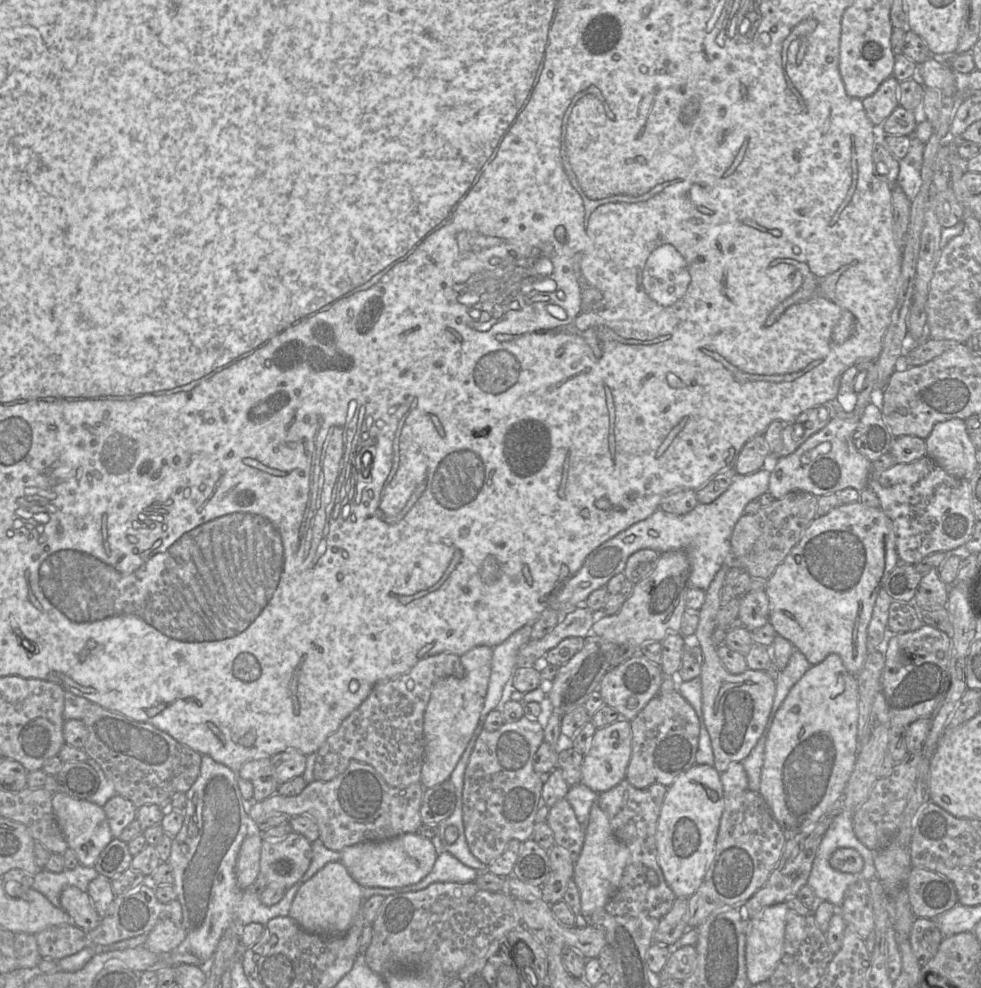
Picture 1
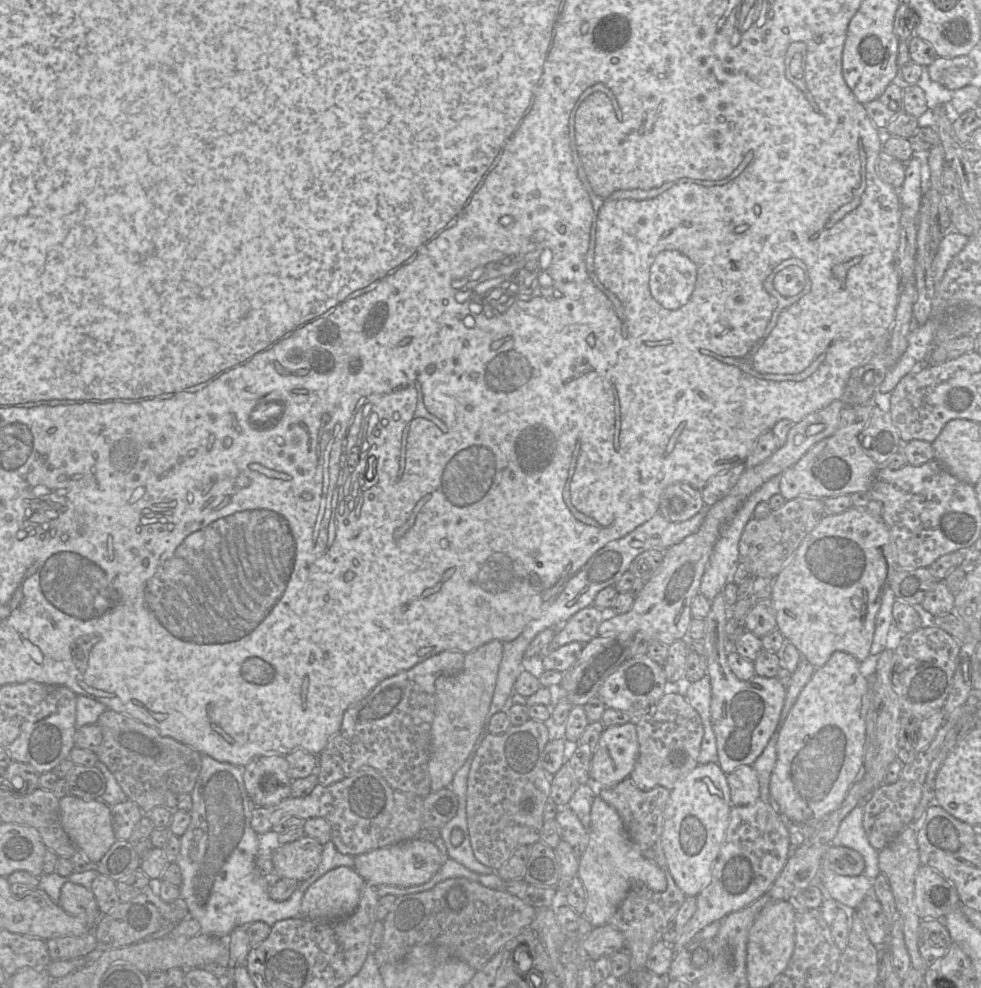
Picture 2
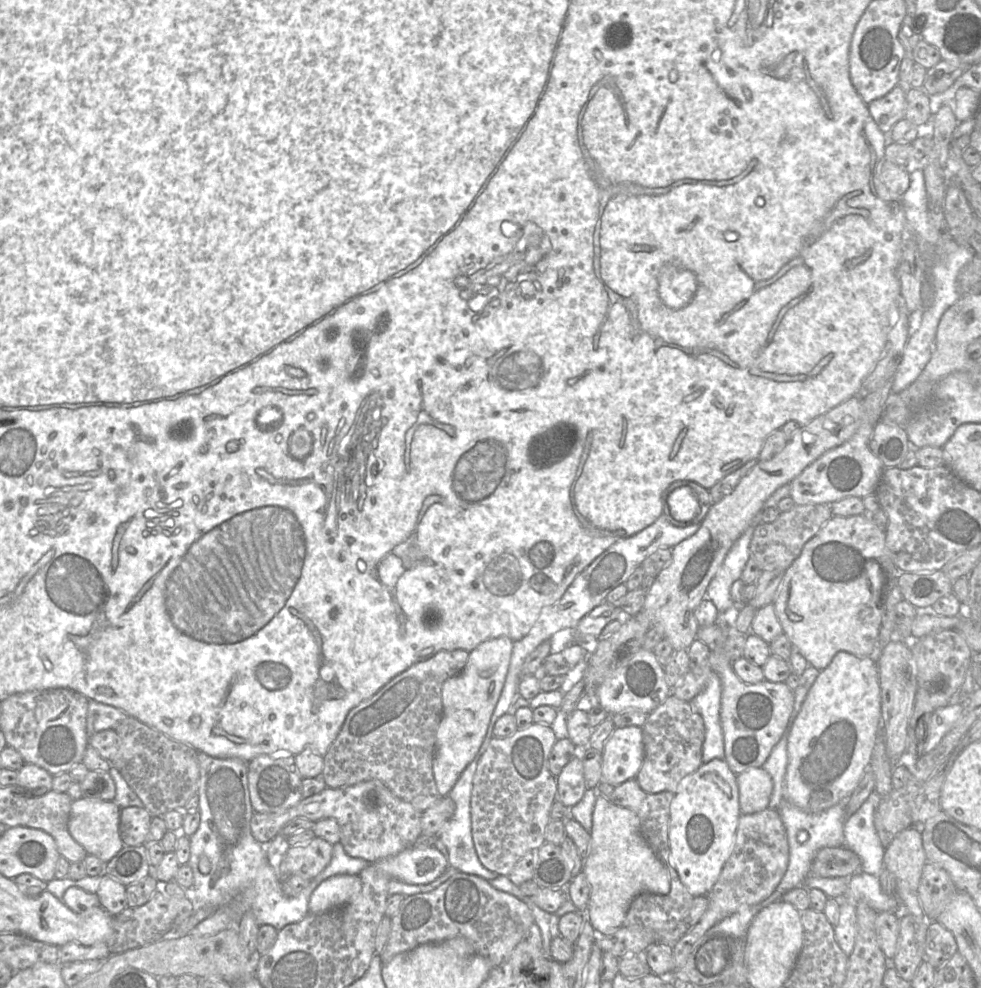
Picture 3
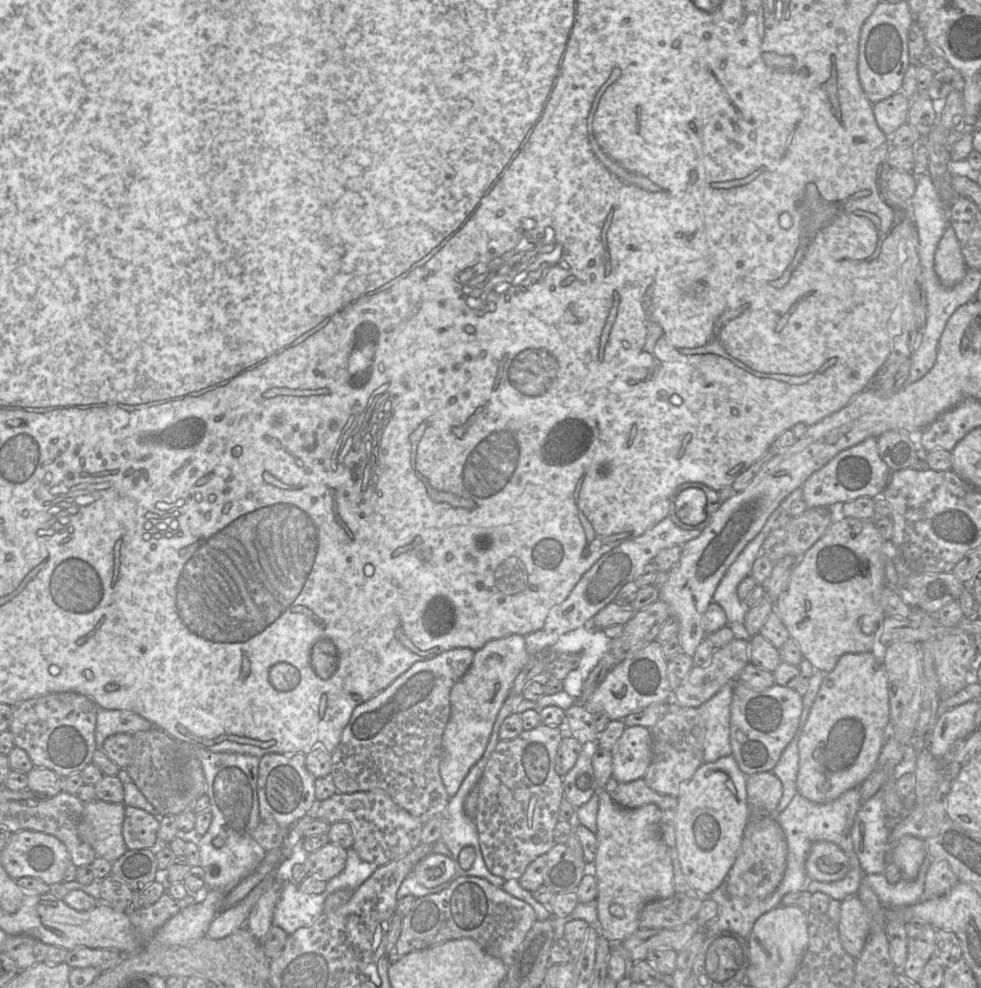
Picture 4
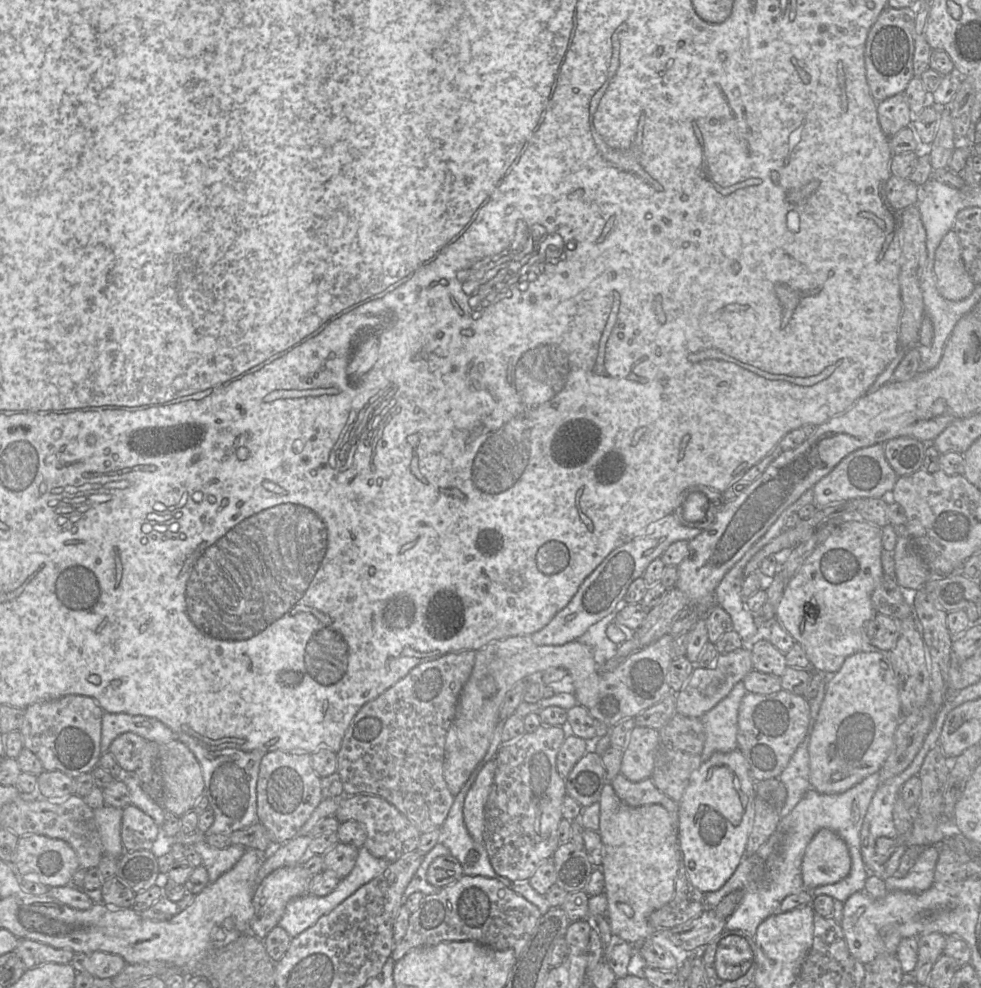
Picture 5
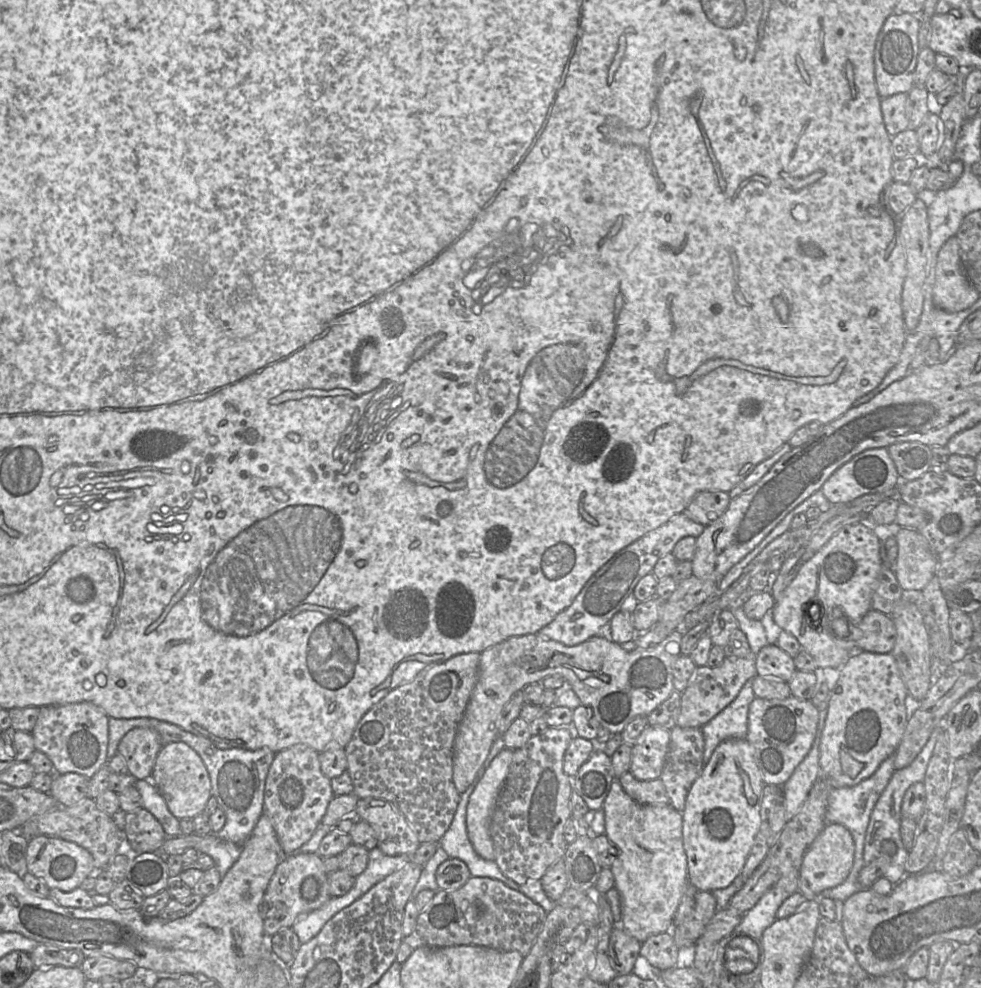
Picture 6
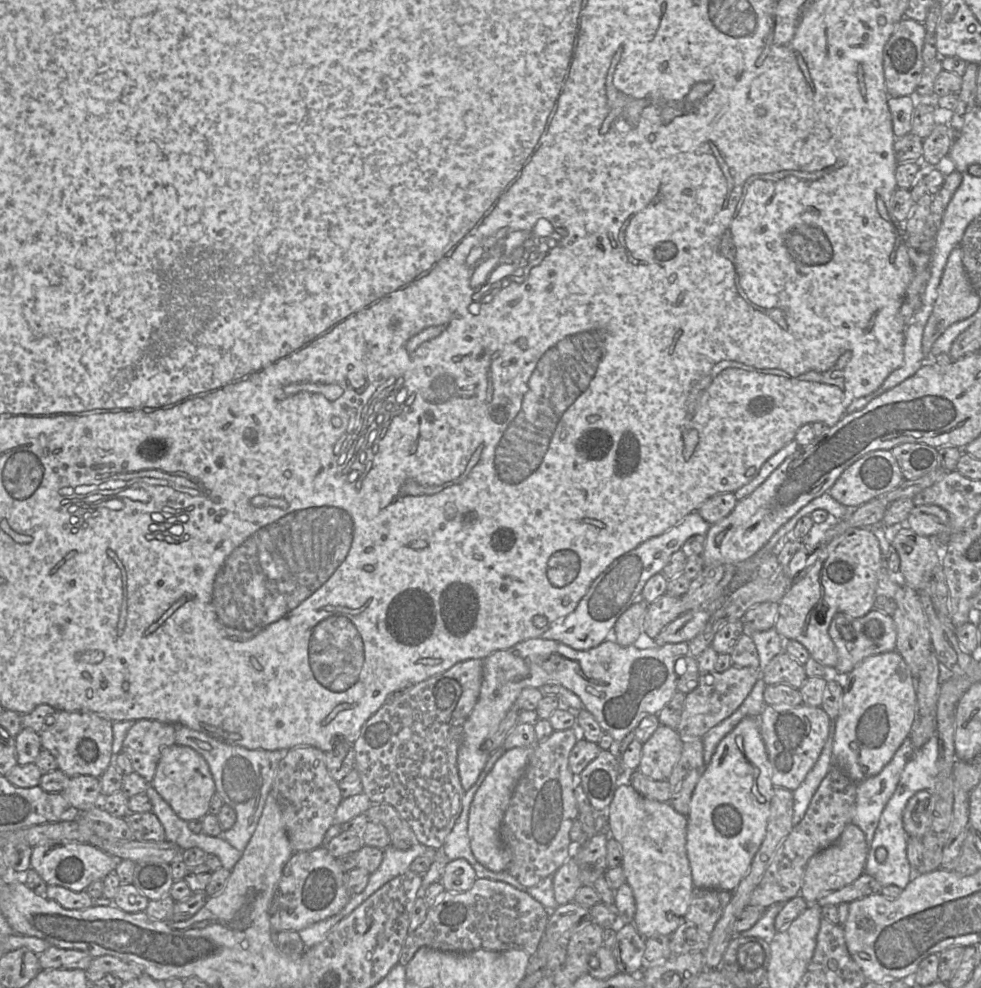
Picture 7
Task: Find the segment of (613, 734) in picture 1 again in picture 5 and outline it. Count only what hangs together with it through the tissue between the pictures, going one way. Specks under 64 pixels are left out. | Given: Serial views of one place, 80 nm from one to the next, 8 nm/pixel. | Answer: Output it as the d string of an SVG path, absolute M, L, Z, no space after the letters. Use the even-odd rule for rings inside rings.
M636 726L623 750L620 774L633 782L650 778L658 742L657 729Z

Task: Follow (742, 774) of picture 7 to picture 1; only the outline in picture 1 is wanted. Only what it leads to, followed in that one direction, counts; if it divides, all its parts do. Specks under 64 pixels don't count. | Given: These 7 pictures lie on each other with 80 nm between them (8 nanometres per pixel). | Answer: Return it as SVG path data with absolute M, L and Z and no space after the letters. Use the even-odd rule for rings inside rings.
M695 764L667 788L656 830L657 859L677 898L689 898L700 887L716 847L725 793L714 766Z

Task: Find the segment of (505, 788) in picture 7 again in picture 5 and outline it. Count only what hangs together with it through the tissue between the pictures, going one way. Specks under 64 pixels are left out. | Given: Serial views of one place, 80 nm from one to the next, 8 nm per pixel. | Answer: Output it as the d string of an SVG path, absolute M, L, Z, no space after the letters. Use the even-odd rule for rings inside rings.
M491 759L478 774L464 801L464 824L477 843L483 843L485 805L494 782L496 759Z

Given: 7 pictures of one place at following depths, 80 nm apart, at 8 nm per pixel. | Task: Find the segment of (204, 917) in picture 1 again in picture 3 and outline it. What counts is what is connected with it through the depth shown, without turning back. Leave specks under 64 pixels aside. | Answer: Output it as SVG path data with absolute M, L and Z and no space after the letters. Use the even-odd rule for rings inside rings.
M198 751L200 824L189 837L190 858L187 865L193 872L193 886L201 906L224 907L233 902L242 905L242 914L251 911L259 925L270 925L277 931L288 924L306 918L309 912L309 899L313 890L325 879L337 874L359 875L369 862L348 855L341 843L333 844L329 864L309 885L295 897L283 894L281 882L276 878L273 868L268 864L261 843L251 832L251 819L254 809L248 789L248 764L234 758L214 758ZM207 860L211 865L208 874L201 872L201 864Z

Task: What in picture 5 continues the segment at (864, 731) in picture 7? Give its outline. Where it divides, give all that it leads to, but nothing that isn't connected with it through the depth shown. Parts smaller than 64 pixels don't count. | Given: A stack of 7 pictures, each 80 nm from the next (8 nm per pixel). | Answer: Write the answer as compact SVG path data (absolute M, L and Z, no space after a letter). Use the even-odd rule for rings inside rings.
M859 651L848 656L826 684L810 735L811 788L823 794L840 794L878 772L893 748L895 732L903 718L889 654Z

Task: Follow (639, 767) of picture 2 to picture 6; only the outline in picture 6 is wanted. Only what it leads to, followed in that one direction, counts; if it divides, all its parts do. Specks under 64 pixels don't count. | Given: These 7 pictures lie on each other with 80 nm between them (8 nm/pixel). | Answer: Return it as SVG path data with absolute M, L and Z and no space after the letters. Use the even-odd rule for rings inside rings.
M675 725L670 729L670 741L659 779L665 786L670 805L680 813L685 809L686 797L692 784L702 773L704 745L705 741L701 728L682 728Z

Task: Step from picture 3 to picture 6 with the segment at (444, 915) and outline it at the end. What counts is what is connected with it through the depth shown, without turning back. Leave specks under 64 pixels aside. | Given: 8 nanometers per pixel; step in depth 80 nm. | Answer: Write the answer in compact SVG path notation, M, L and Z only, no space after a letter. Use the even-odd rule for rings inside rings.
M471 876L456 890L440 889L435 893L420 911L413 932L403 938L396 960L404 963L414 950L422 946L478 945L502 951L518 951L526 956L544 925L546 915L540 905L503 882Z

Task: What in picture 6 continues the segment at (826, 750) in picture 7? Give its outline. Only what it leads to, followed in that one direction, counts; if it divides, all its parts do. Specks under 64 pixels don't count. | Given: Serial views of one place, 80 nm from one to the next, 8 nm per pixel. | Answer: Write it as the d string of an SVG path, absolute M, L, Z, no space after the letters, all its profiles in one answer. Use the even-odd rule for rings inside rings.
M819 709L817 732L812 747L803 761L783 785L786 820L792 819L800 810L813 785L821 777L819 765L821 733L825 725L827 709Z

